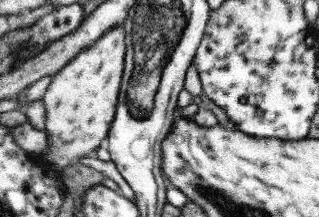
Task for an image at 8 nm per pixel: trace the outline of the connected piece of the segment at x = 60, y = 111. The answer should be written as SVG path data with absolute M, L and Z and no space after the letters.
M123 26L114 28L53 78L43 99L48 112L45 132L49 139L49 149L43 156L52 166L68 169L80 158L95 156L98 148L107 144L122 97L126 52L126 30Z

